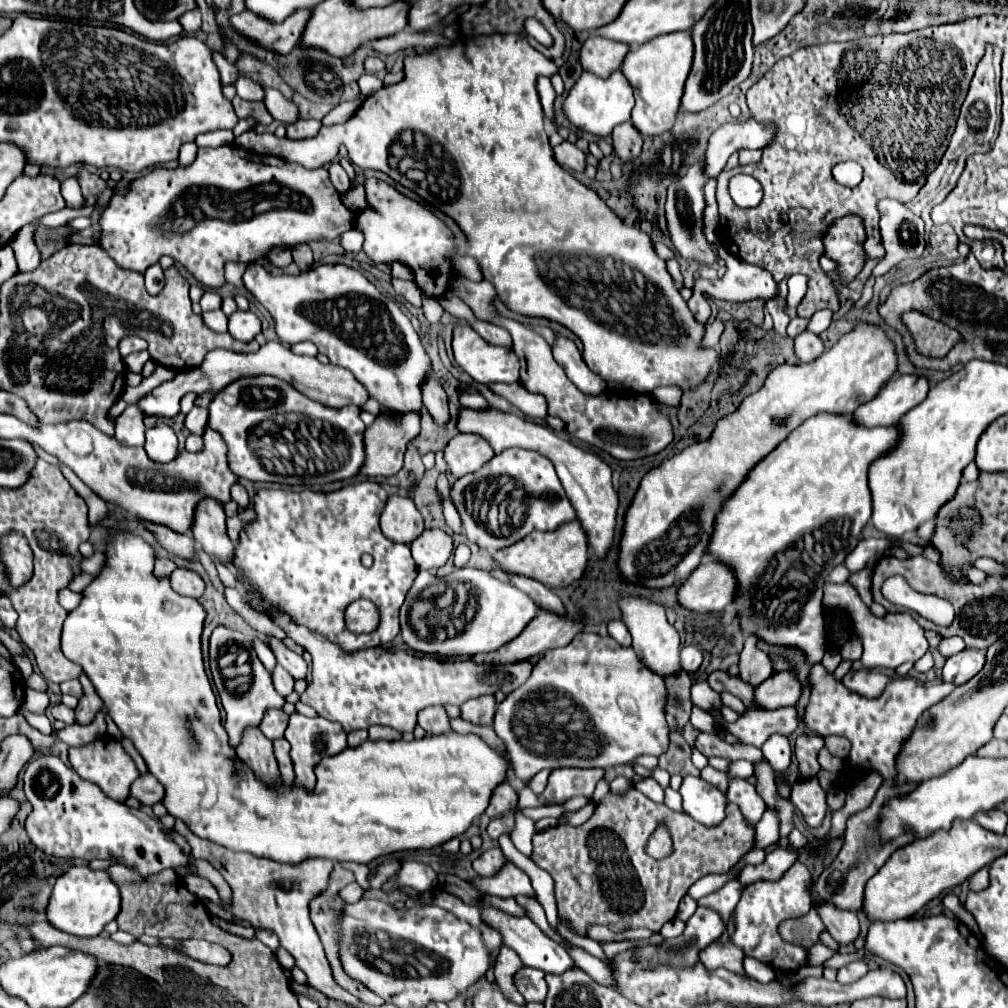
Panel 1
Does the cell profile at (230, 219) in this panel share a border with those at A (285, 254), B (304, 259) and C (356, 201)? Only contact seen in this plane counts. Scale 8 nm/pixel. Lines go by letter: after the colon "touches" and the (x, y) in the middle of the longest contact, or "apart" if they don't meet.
A: touches (276, 247)
B: touches (299, 244)
C: touches (345, 206)

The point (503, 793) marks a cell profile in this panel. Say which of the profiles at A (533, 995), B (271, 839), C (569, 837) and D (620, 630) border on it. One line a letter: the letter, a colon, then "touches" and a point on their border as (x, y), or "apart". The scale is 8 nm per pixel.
A: apart
B: touches (491, 794)
C: apart
D: apart

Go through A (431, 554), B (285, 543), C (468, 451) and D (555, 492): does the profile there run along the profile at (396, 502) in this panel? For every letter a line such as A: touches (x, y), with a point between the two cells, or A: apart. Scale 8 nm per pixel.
A: touches (417, 536)
B: touches (381, 530)
C: apart
D: apart

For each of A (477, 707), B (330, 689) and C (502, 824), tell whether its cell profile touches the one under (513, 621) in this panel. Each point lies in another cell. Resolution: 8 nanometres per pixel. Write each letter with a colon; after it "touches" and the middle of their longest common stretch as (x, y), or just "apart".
A: apart
B: touches (416, 652)
C: apart

